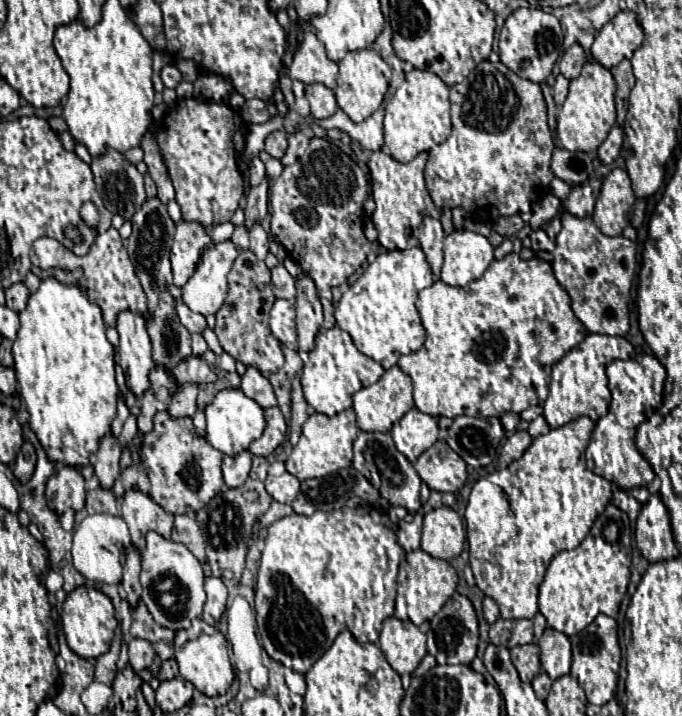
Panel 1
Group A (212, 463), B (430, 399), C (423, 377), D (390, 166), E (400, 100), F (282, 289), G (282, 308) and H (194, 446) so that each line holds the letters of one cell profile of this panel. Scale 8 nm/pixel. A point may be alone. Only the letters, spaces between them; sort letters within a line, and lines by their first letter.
A H
B C
D
E
F
G

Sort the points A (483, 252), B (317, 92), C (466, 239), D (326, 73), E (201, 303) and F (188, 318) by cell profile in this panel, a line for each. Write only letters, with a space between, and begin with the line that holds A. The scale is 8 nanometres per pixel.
A C
B
D
E
F

